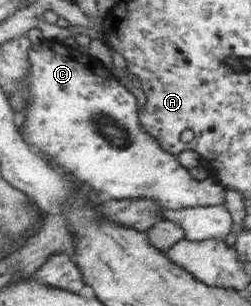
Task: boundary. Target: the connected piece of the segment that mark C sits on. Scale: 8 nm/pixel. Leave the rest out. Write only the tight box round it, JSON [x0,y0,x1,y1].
[19,41,226,210]

